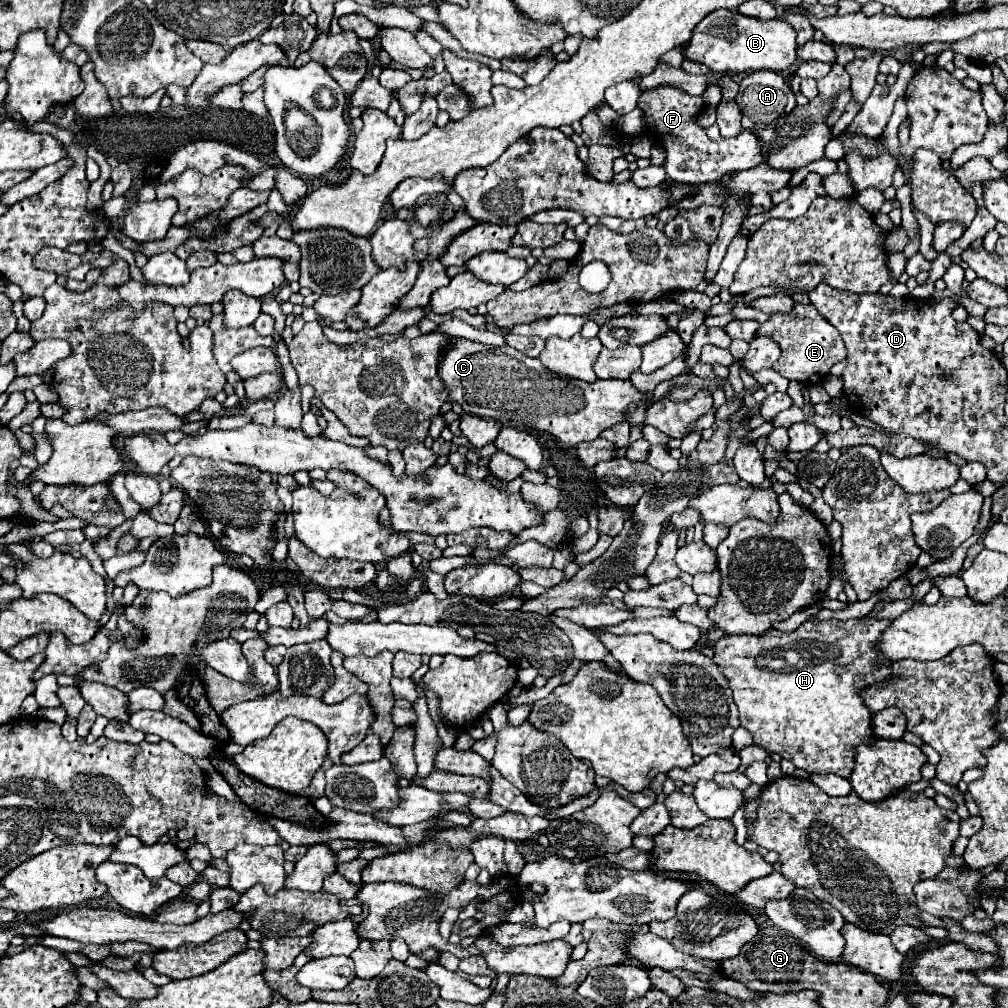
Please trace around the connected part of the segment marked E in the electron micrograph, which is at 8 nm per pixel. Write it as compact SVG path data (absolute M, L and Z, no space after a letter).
M794 304L794 308L786 314L772 314L760 324L756 336L768 336L780 346L782 356L776 360L774 370L784 378L802 384L820 384L836 362L846 360L846 346L840 332L824 320L820 312L816 312L814 304Z

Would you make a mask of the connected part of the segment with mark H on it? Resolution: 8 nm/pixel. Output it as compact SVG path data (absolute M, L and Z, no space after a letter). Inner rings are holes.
M806 620L792 632L770 628L762 636L724 636L714 644L712 662L726 676L734 702L740 710L742 728L750 730L754 744L788 758L796 768L812 772L832 772L848 778L854 768L854 750L872 738L870 710L860 698L860 688L890 678L890 660L880 656L876 640L888 620Z

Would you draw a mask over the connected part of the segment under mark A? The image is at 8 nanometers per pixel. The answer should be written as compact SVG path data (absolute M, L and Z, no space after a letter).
M752 72L742 78L736 104L742 110L742 126L756 130L790 112L796 100L782 74Z

